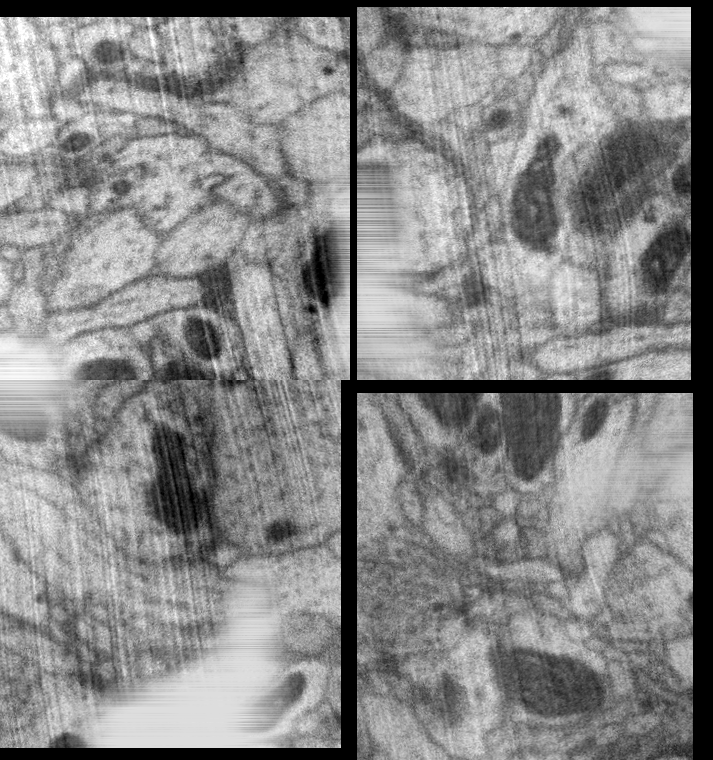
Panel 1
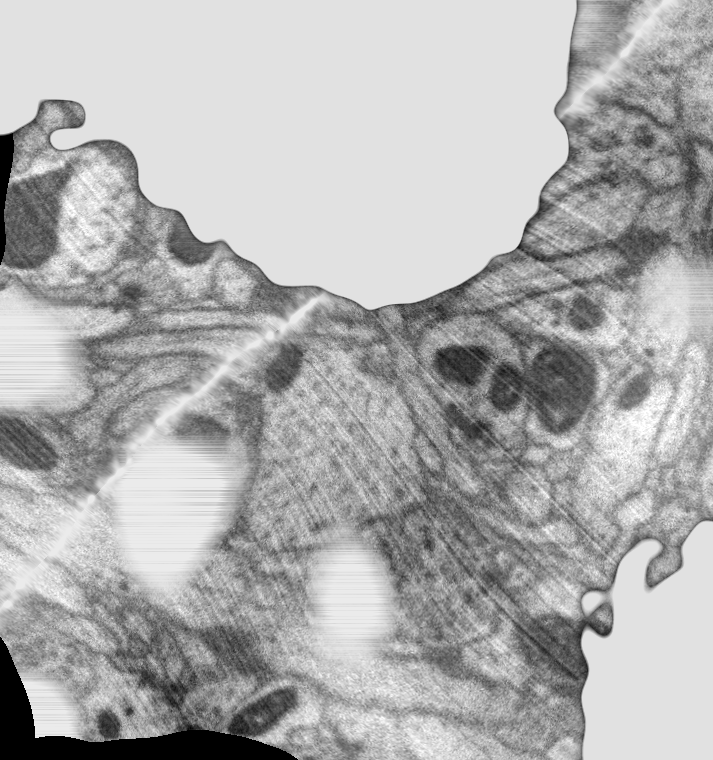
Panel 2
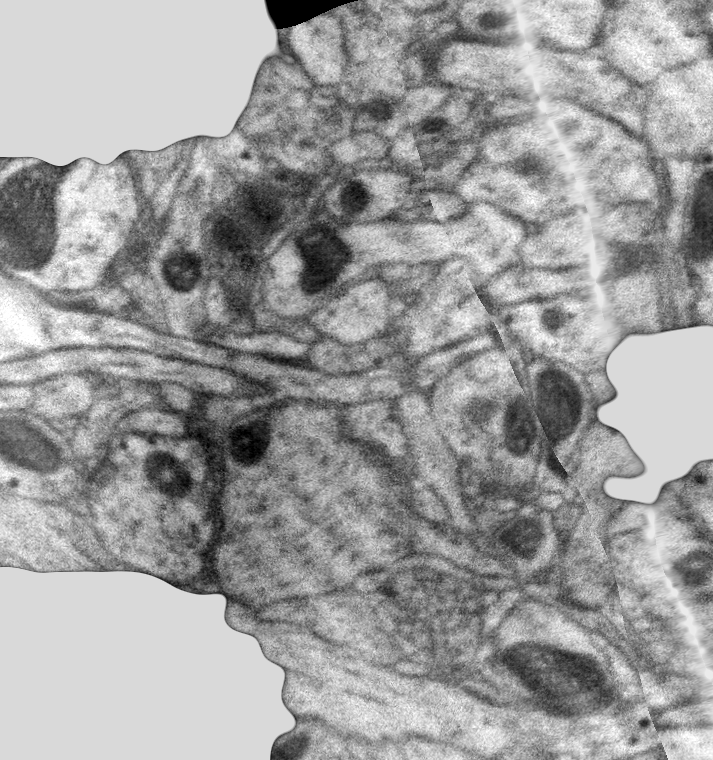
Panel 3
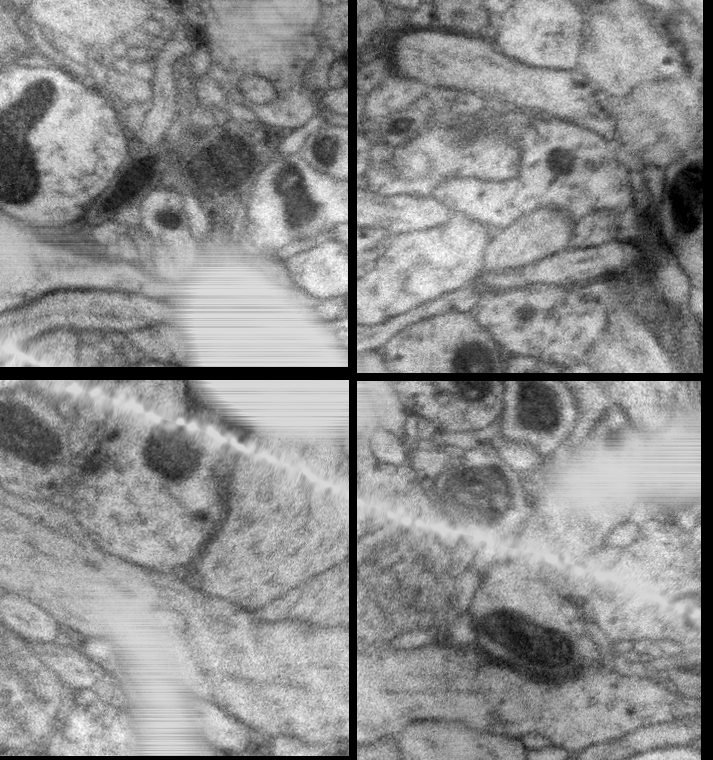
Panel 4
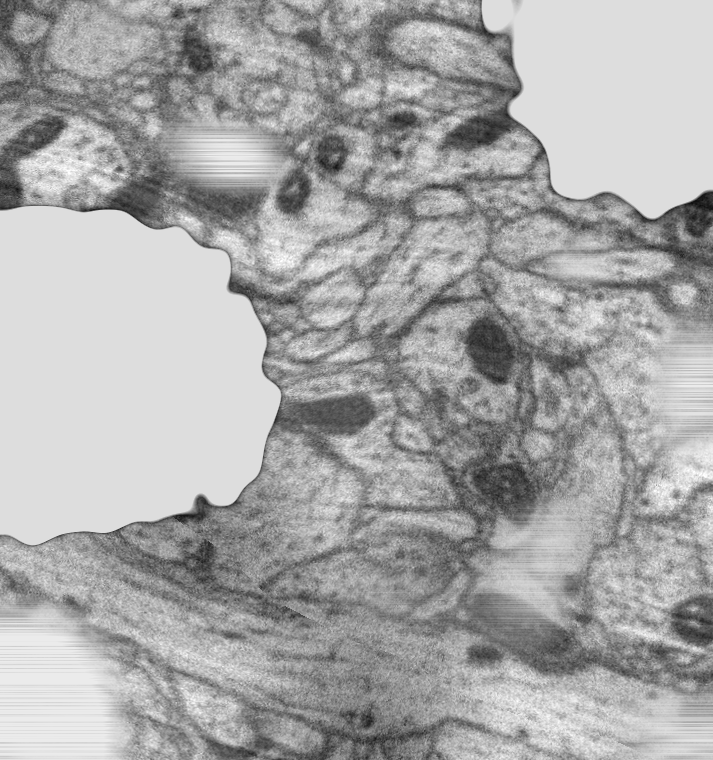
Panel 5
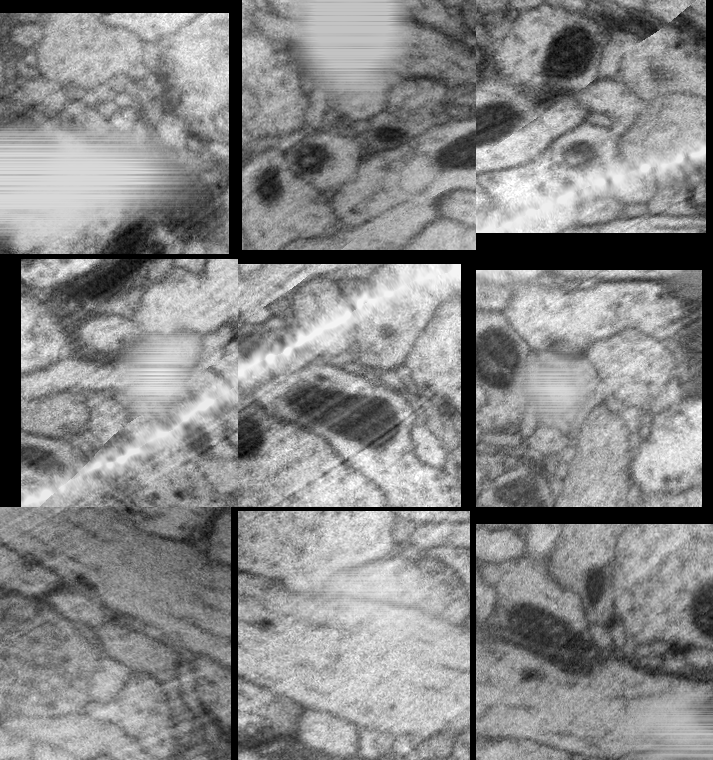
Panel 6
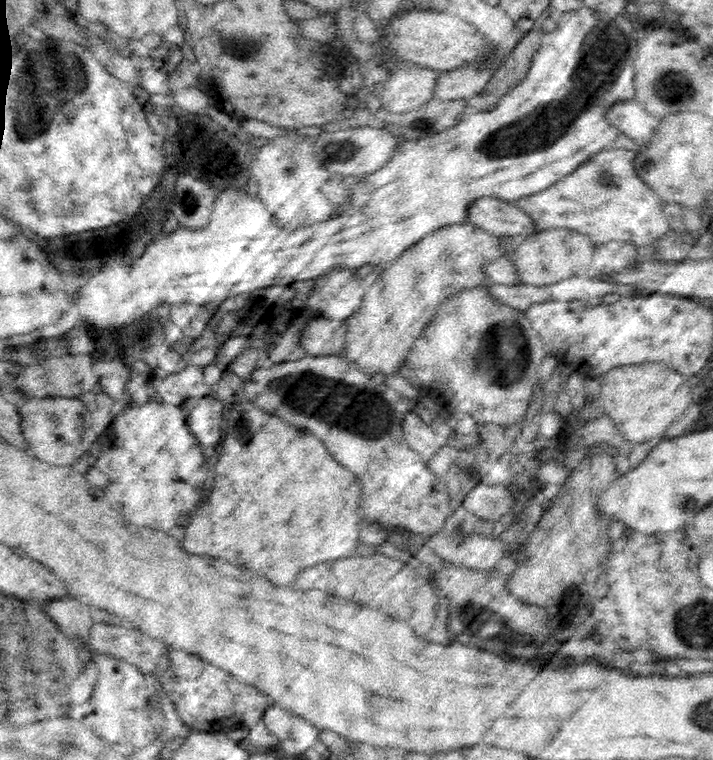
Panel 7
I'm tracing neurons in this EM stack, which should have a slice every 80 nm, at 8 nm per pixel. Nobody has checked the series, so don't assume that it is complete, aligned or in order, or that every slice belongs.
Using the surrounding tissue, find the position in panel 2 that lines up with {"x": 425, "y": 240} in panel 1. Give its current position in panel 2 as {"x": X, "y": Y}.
{"x": 82, "y": 256}

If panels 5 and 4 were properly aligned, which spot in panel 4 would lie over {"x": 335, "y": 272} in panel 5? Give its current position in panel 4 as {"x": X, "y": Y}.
{"x": 323, "y": 246}

